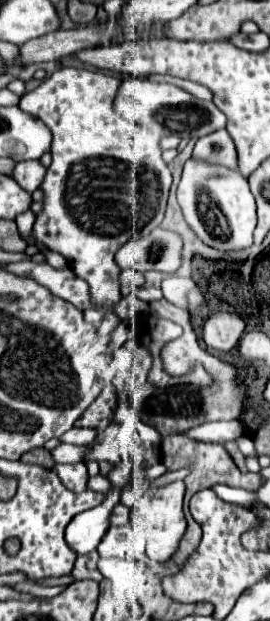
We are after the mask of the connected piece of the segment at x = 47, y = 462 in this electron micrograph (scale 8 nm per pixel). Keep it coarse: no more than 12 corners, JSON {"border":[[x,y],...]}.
{"border":[[43,447],[25,453],[21,463],[41,465],[51,469],[55,465],[51,453]]}

